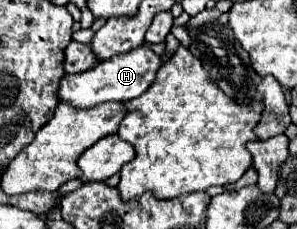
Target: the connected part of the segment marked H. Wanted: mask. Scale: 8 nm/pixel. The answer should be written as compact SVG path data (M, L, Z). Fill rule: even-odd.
M140 45L138 49L132 49L130 53L116 55L112 61L100 61L96 67L76 73L76 75L64 75L58 87L58 101L70 103L78 109L90 109L94 105L106 103L106 101L128 101L138 95L142 95L148 85L154 81L156 71L160 69L162 61L156 53L152 53L146 45Z

